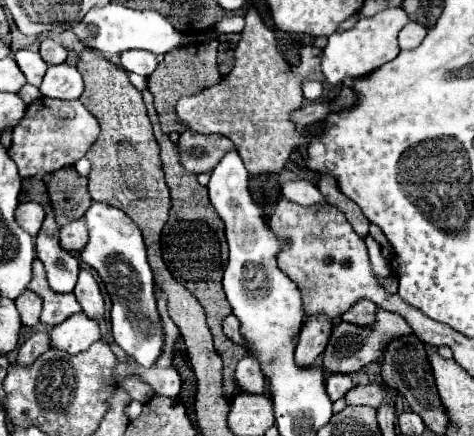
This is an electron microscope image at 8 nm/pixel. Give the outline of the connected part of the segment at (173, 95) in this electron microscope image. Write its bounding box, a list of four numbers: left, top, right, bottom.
[148,39,220,135]

